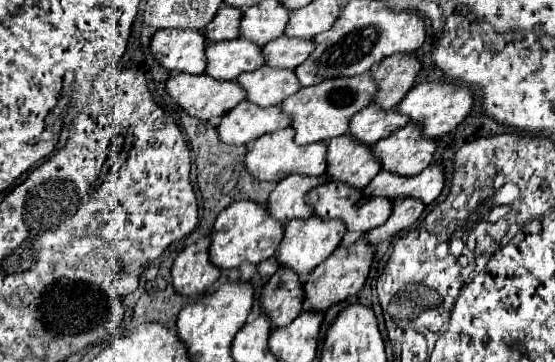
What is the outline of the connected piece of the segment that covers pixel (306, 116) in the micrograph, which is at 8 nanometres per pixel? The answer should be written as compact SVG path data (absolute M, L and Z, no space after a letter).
M361 74L357 78L331 78L317 86L301 88L285 102L281 102L279 108L285 114L289 114L293 120L291 128L295 130L295 142L305 146L311 142L321 142L321 140L345 134L351 116L357 114L357 110L369 106L375 92L377 92L377 86L371 74Z

